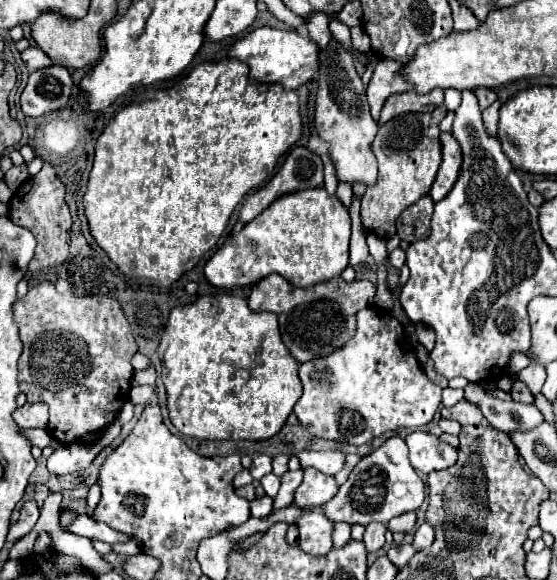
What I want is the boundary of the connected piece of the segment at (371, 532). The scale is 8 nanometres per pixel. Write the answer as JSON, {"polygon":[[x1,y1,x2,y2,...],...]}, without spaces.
{"polygon":[[383,523,367,525,365,537,363,537,363,541,367,545,367,551,377,551,379,547,385,545,385,531,387,531,387,527]]}

